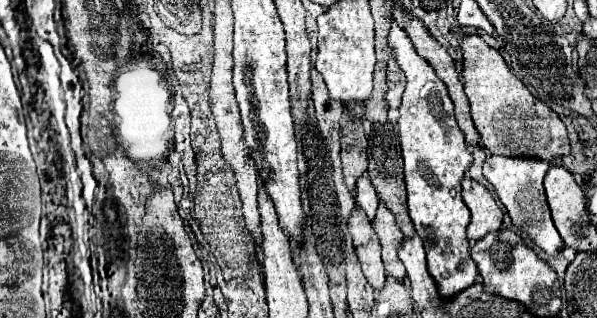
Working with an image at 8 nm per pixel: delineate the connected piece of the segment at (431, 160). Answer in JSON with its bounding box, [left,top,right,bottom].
[388,18,478,298]

